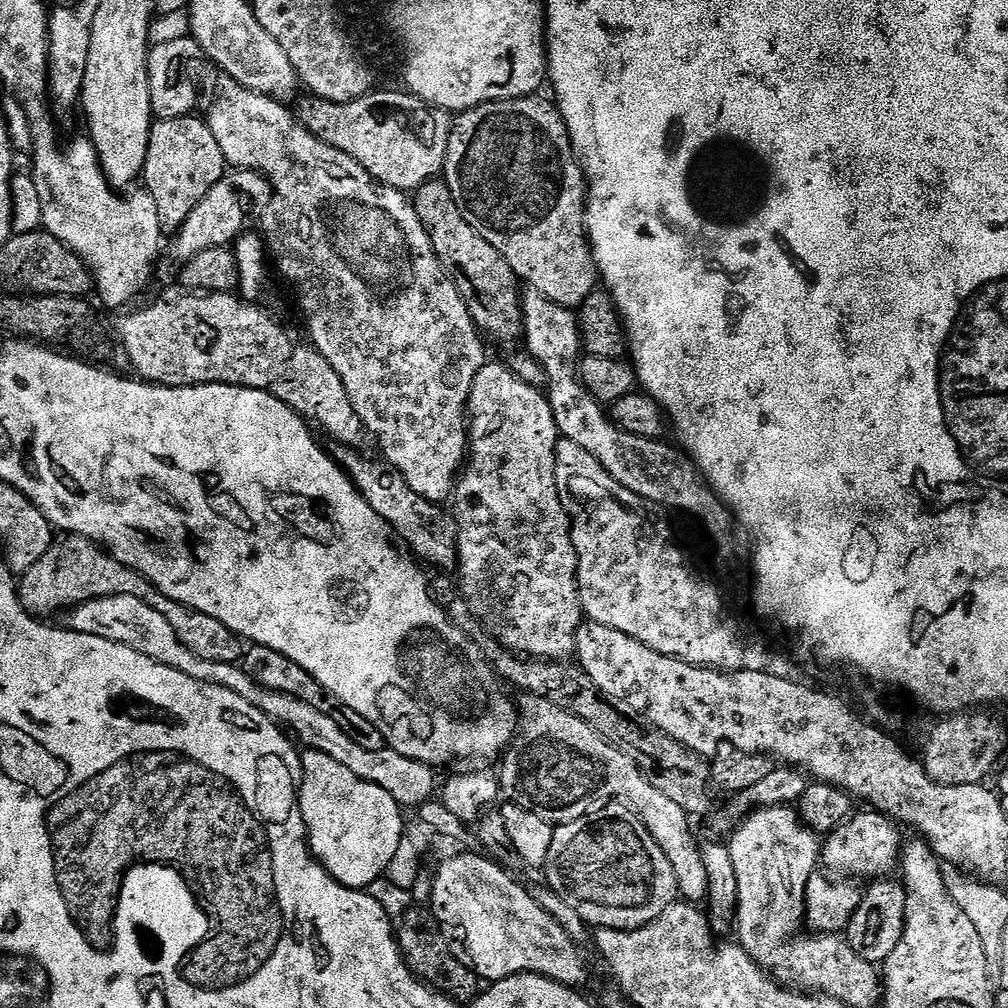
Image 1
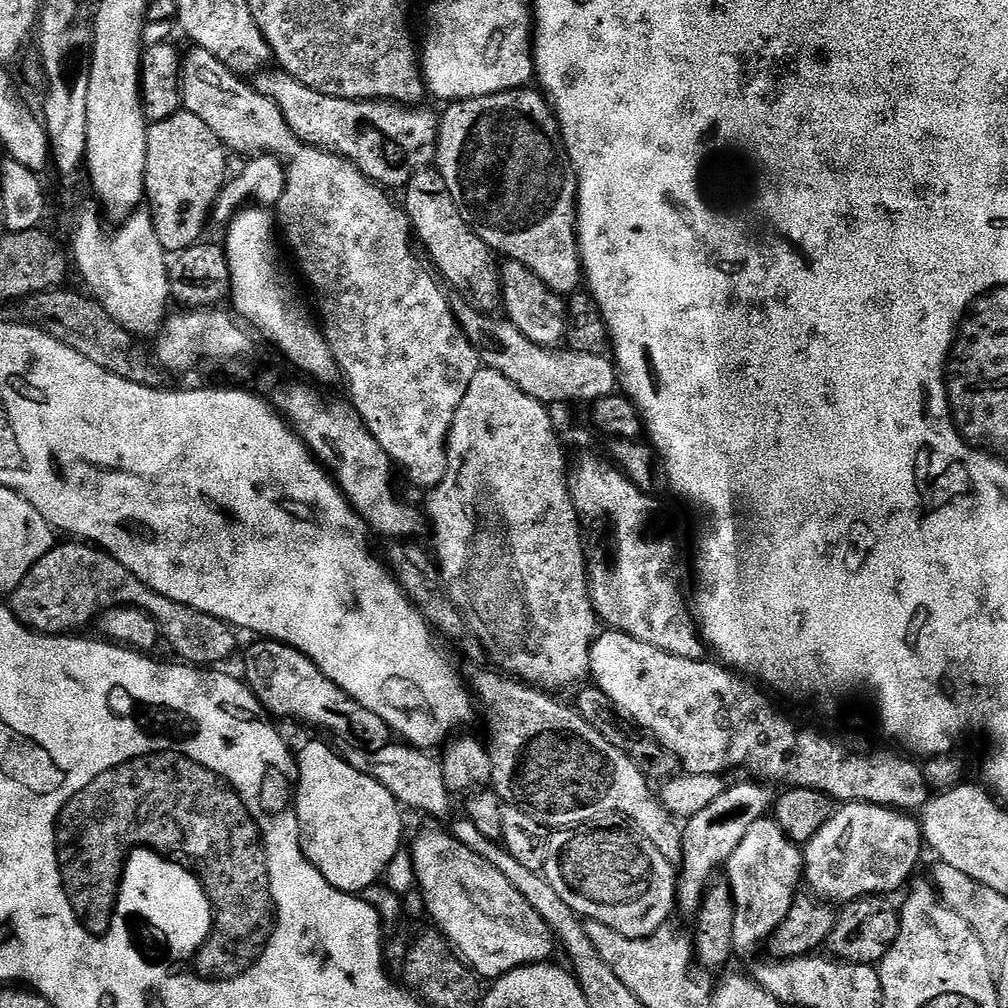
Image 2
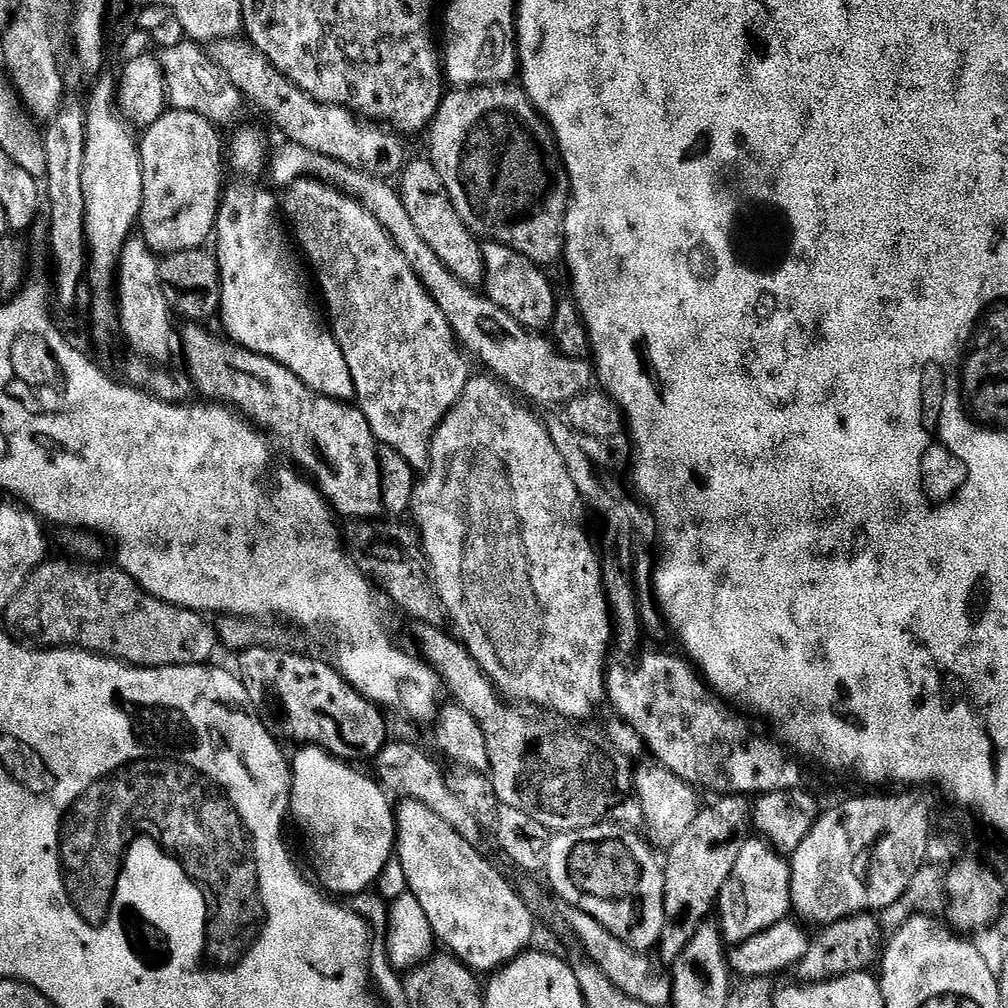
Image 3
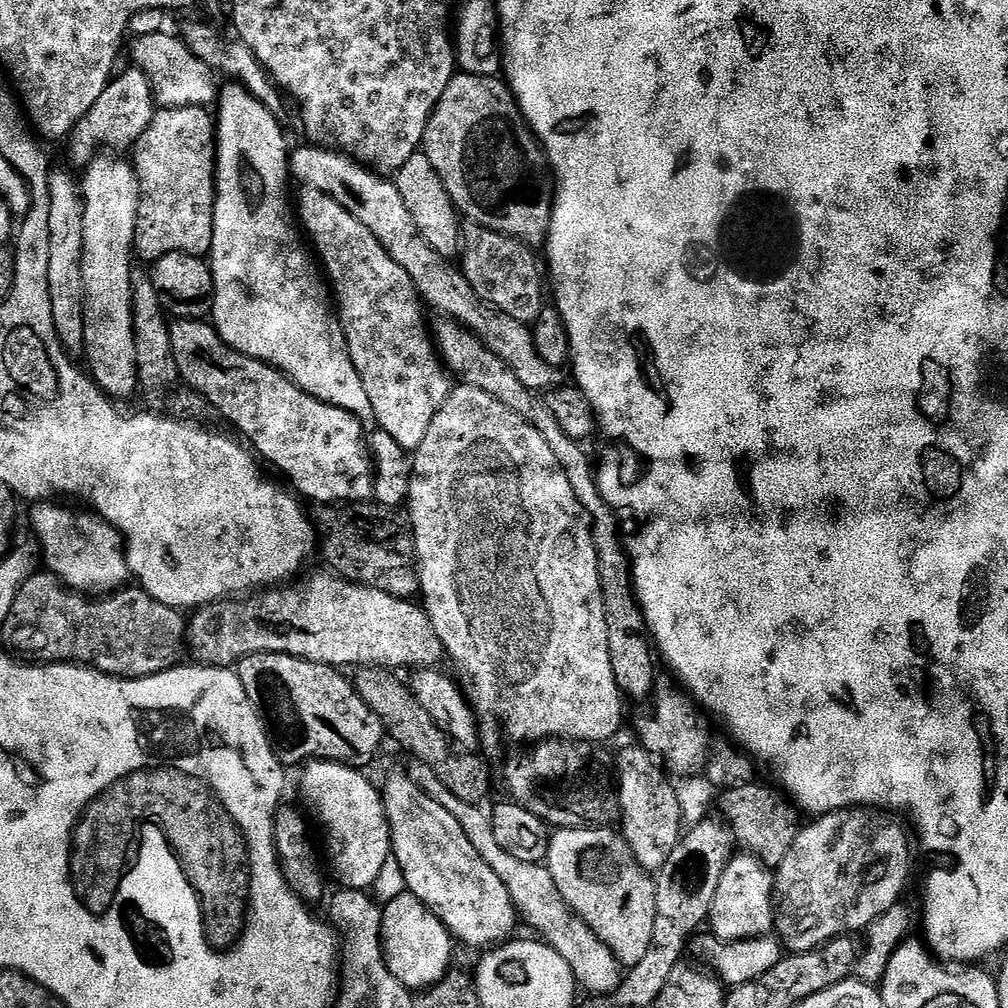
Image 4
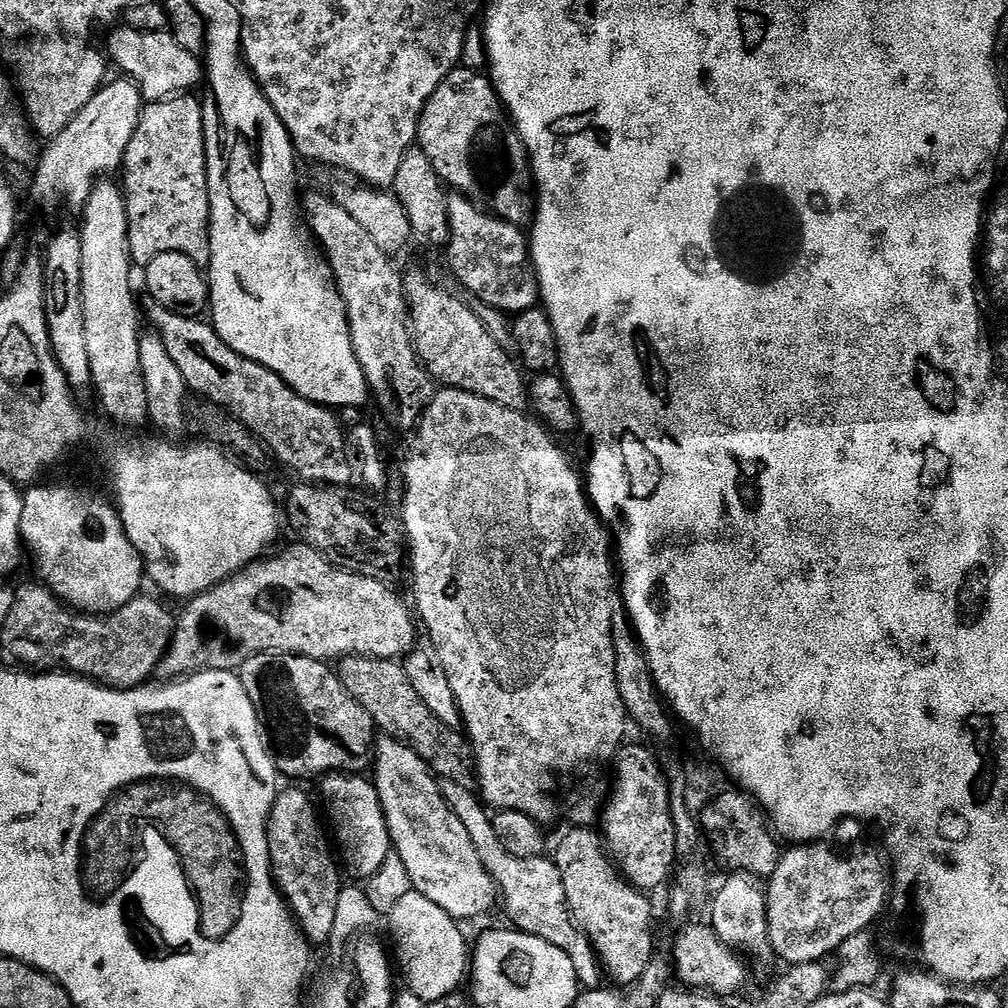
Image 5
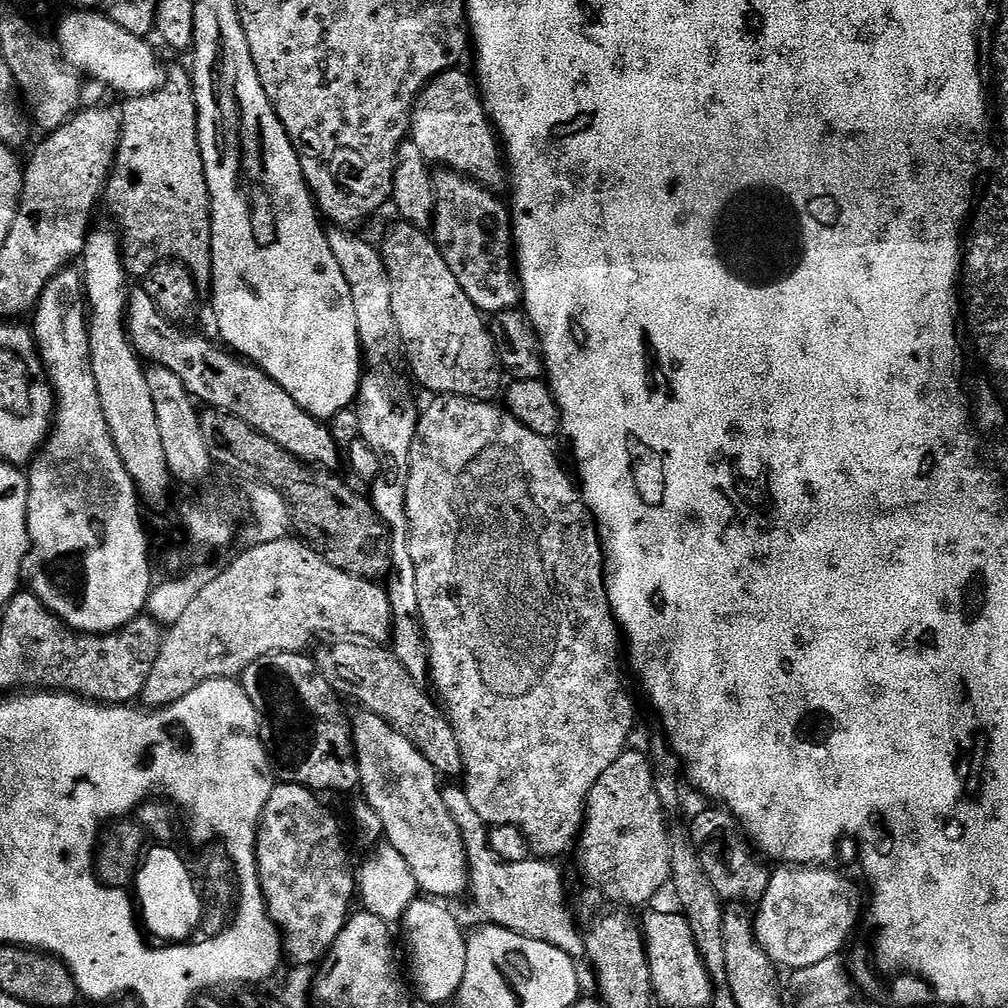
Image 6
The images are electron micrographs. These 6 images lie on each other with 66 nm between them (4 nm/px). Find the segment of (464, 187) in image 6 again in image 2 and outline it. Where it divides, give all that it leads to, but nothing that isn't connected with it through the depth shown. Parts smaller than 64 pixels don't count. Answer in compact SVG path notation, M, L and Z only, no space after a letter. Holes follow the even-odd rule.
M505 259L499 269L500 298L506 319L538 346L555 349L563 345L568 334L568 310L565 301L557 293L551 292L542 282L542 278L538 278L538 274L526 270L522 262Z

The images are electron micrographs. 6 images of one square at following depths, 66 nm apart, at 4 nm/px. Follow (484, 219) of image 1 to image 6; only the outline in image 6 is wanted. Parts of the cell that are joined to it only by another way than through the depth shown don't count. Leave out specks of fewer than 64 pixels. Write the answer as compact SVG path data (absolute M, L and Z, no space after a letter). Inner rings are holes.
M460 71L443 72L424 87L412 107L410 143L422 150L429 165L461 172L483 188L500 190L506 184L501 141L492 121L488 119L477 81Z

